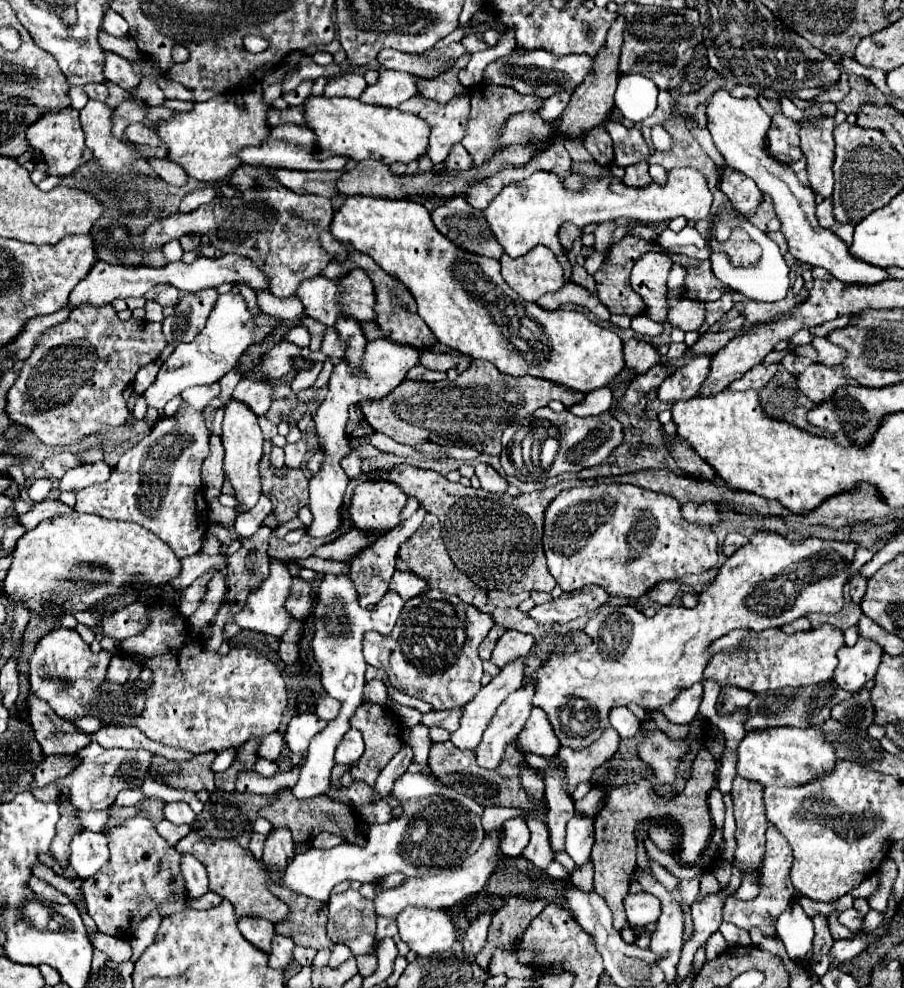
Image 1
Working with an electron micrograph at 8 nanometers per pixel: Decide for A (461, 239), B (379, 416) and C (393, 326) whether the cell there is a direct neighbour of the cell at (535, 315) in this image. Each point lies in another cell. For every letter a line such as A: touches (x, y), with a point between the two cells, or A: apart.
A: touches (456, 243)
B: touches (530, 375)
C: touches (404, 287)

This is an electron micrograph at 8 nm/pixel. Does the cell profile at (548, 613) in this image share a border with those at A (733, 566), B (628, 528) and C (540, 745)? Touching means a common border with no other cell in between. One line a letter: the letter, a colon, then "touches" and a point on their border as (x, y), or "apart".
A: touches (597, 609)
B: touches (591, 584)
C: apart

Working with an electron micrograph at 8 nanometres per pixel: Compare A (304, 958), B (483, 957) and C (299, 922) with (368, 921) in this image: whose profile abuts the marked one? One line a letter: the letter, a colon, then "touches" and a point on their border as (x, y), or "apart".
A: apart
B: apart
C: touches (326, 925)

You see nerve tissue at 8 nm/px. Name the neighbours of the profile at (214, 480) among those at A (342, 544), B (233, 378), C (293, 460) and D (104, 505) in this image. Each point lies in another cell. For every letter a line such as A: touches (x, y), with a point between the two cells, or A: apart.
A: apart
B: apart
C: apart
D: touches (201, 467)

